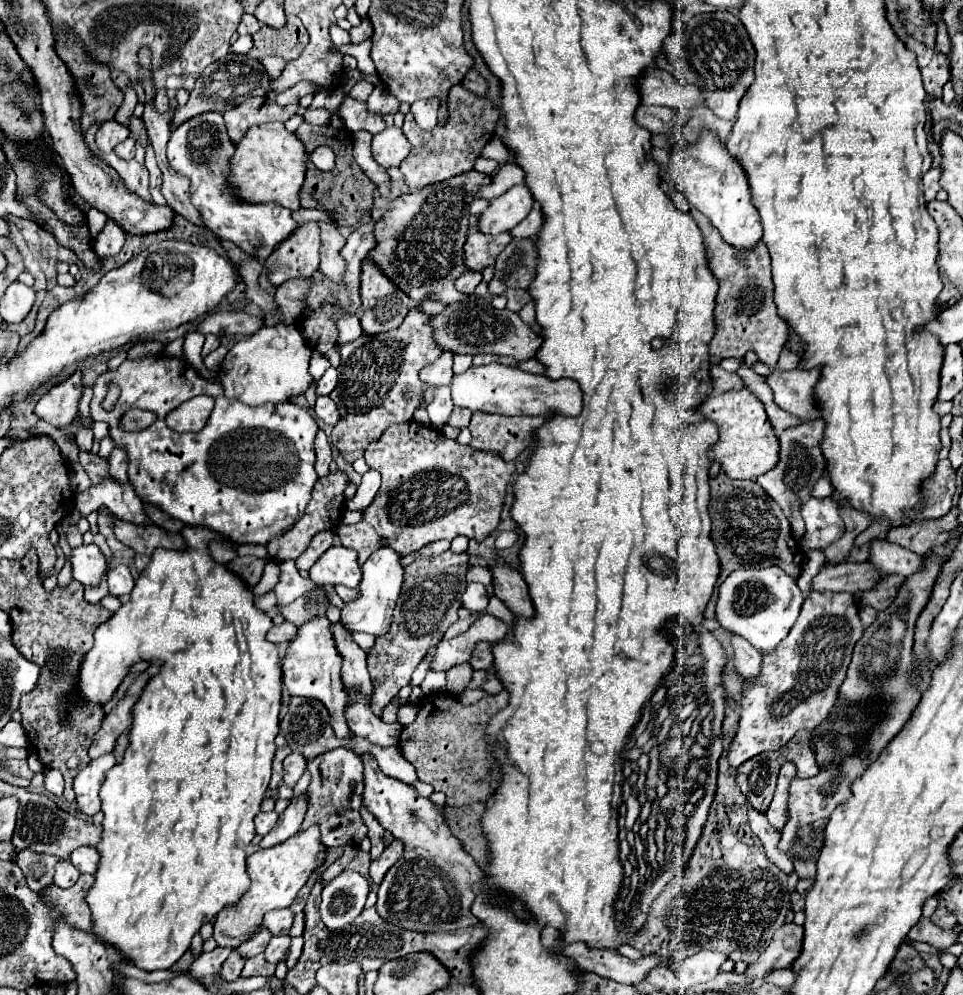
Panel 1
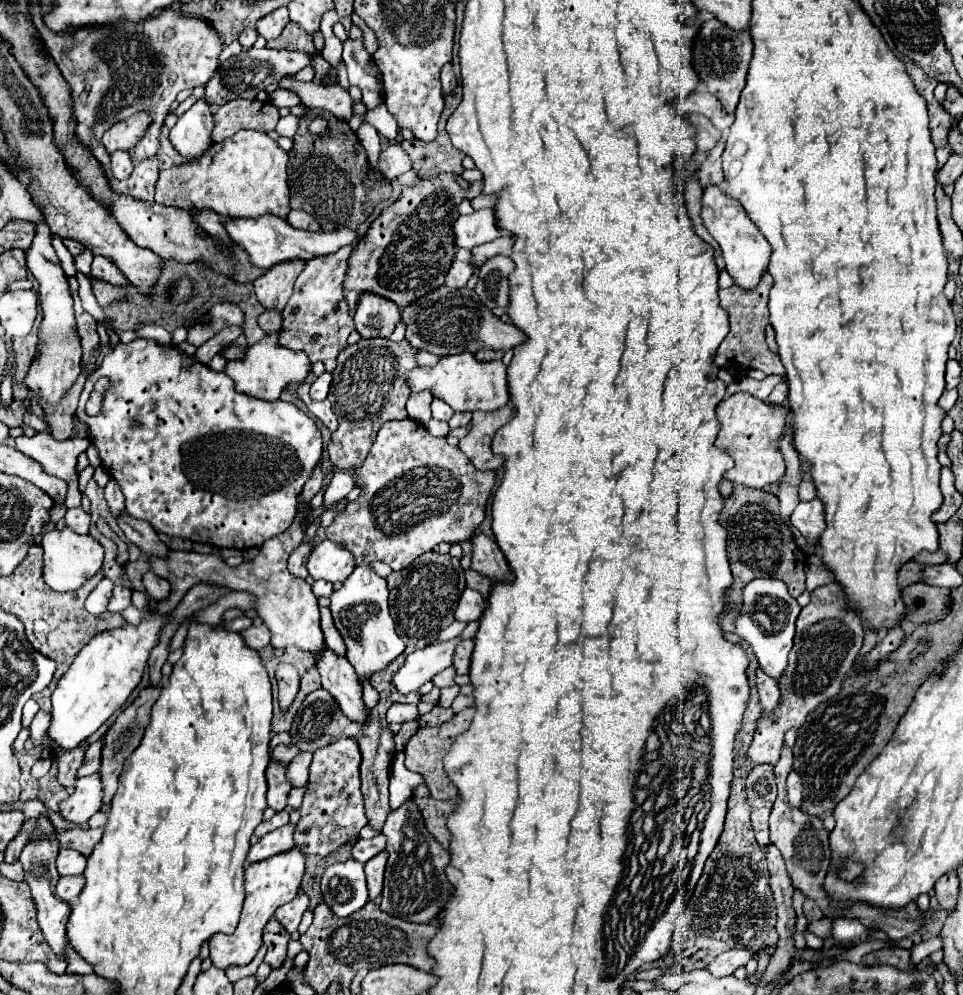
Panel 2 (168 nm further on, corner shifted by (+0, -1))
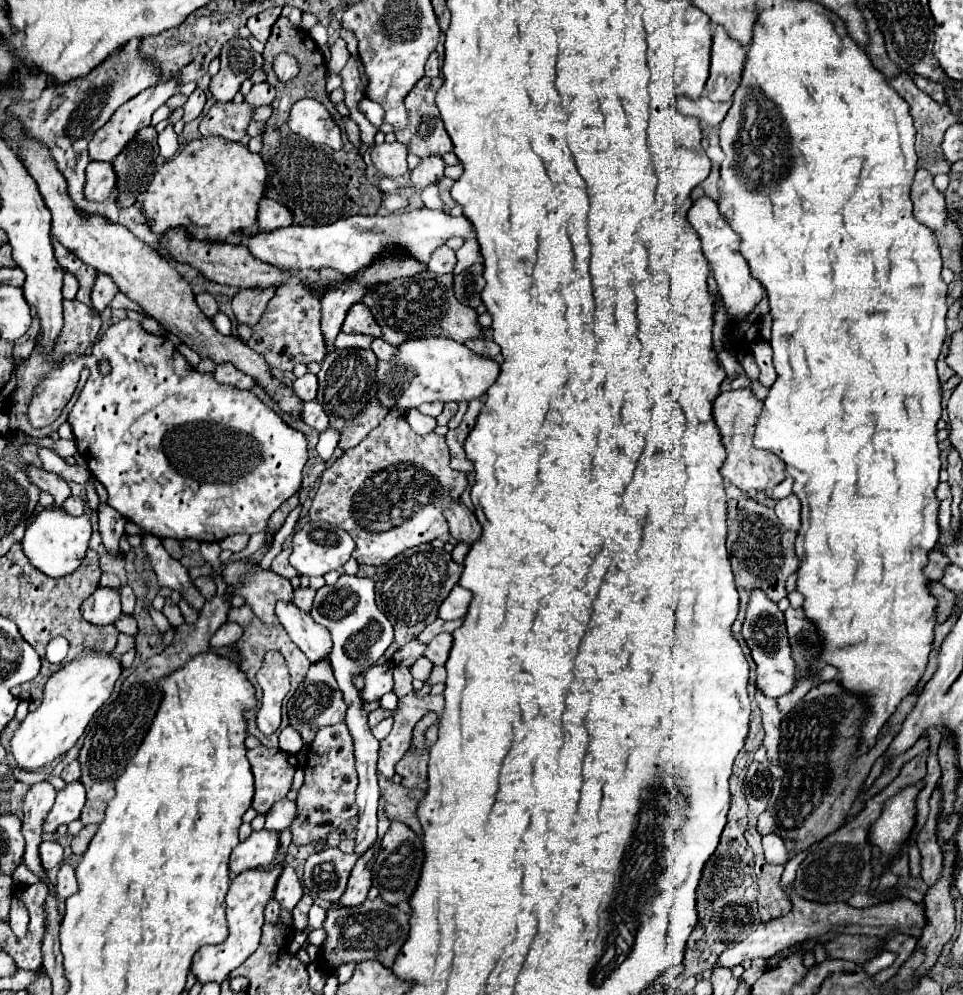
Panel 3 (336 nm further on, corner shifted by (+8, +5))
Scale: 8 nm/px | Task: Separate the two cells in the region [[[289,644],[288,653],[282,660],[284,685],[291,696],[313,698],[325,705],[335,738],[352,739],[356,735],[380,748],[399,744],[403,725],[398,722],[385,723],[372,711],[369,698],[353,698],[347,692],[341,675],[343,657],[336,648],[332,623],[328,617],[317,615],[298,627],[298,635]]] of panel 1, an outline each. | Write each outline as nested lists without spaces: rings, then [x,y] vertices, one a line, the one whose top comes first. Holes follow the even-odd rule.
[[[317,615],[306,624],[298,627],[298,635],[289,644],[288,653],[286,653],[286,656],[282,660],[283,681],[286,689],[290,692],[291,696],[309,697],[321,701],[326,709],[328,709],[335,738],[352,739],[355,733],[350,730],[346,714],[346,710],[349,708],[349,692],[347,692],[341,675],[343,657],[338,652],[338,648],[336,648],[332,623],[330,623],[328,617]]]
[[[349,694],[349,708],[346,714],[350,730],[357,737],[363,737],[367,742],[380,748],[399,744],[403,725],[398,722],[385,723],[372,711],[369,700],[369,698],[353,698],[352,694]]]

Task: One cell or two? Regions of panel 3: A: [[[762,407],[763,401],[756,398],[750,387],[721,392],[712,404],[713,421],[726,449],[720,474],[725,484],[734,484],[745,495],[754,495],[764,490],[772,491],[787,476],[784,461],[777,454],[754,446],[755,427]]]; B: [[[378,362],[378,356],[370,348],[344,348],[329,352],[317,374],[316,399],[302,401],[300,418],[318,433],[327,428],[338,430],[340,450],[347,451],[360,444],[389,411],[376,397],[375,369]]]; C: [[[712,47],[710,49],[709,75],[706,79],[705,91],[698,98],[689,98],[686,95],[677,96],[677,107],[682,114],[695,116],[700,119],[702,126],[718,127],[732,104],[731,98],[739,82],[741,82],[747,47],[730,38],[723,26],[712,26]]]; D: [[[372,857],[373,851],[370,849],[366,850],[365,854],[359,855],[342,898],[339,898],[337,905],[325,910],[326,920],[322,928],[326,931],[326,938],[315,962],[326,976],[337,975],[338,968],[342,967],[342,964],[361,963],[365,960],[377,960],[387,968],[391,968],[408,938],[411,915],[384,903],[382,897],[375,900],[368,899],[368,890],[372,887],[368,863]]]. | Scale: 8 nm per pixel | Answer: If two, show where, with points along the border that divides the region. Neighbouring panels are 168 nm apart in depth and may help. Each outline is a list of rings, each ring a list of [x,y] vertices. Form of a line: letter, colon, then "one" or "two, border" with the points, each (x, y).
A: one
B: two, border (317, 399), (328, 417), (329, 427)
C: two, border (704, 94), (716, 102), (730, 101)
D: two, border (367, 899), (357, 905), (337, 905)

